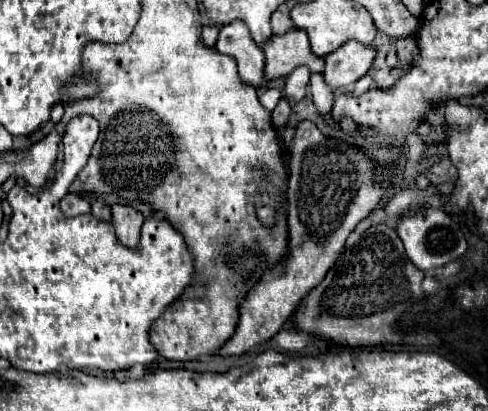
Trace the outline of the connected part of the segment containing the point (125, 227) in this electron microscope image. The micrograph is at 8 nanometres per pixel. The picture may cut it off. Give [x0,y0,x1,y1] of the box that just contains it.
[112,204,144,248]

